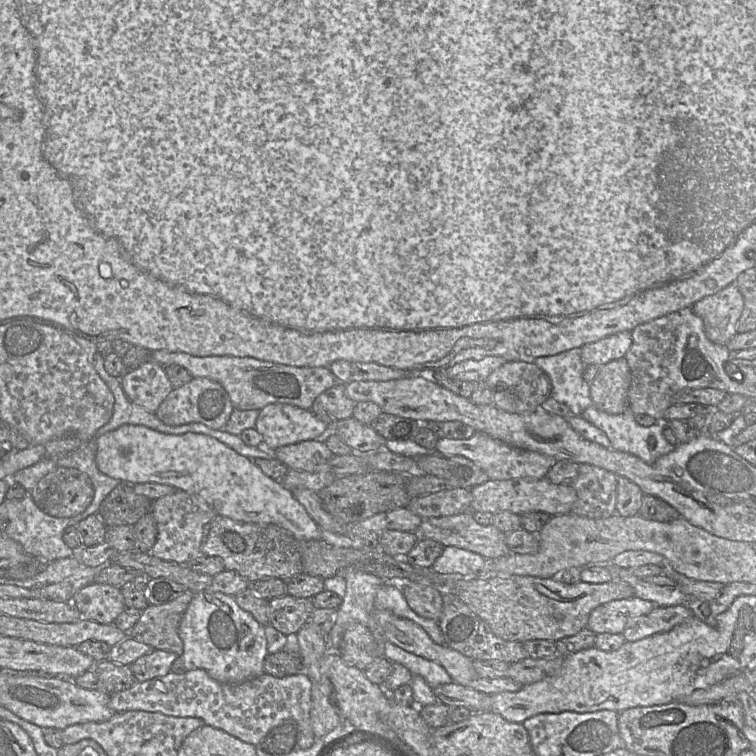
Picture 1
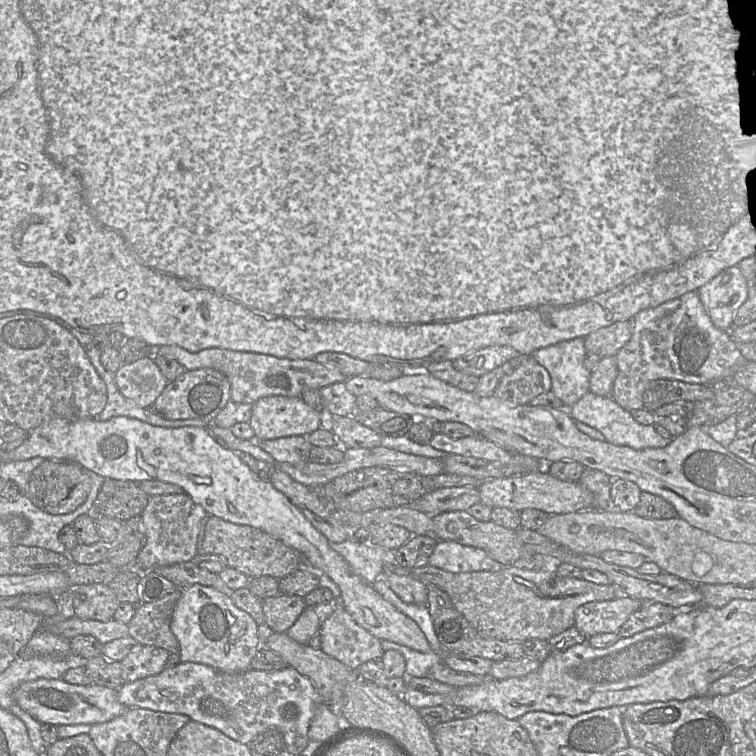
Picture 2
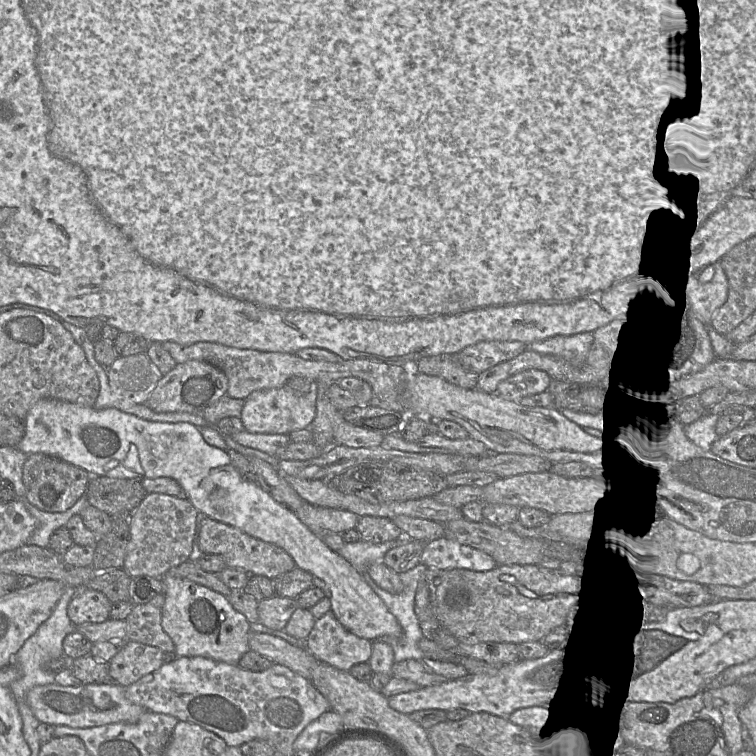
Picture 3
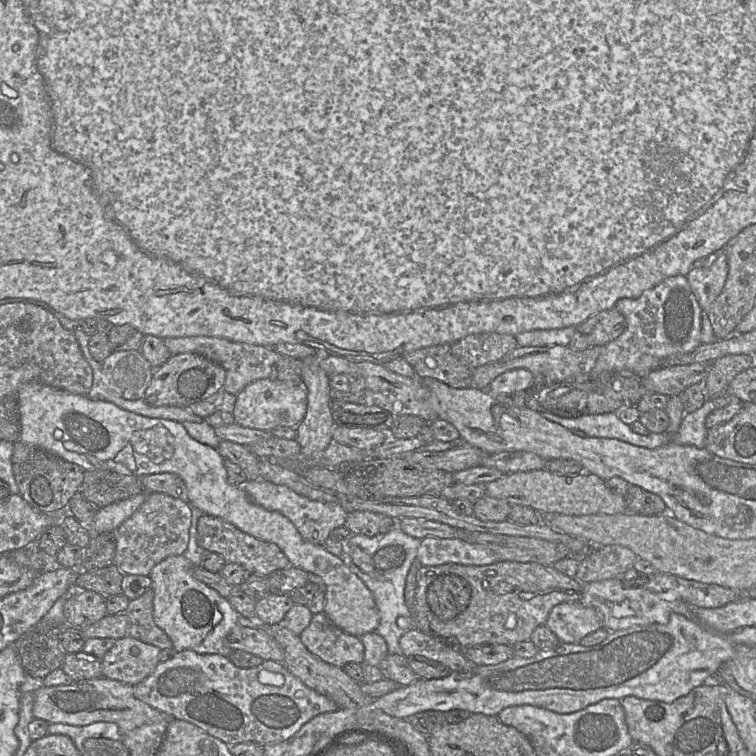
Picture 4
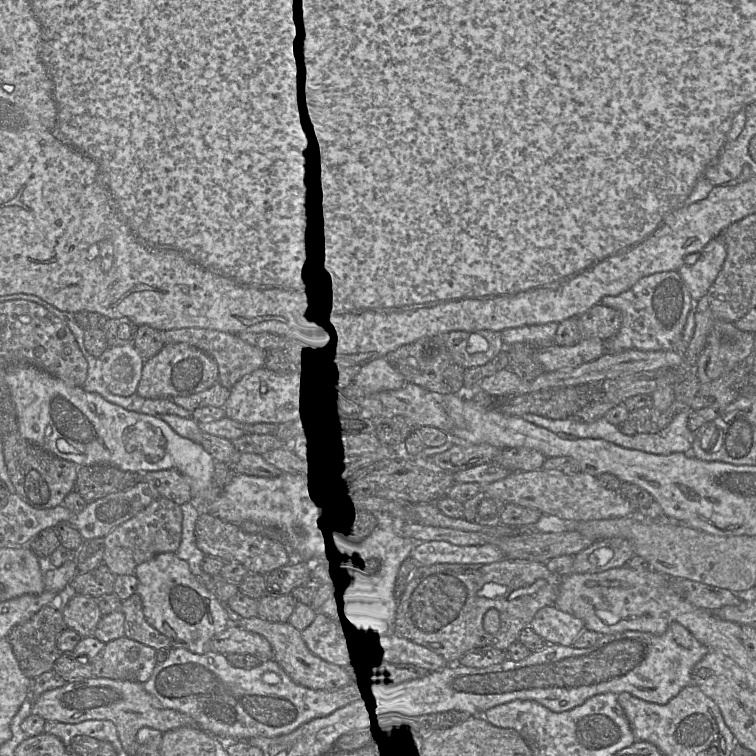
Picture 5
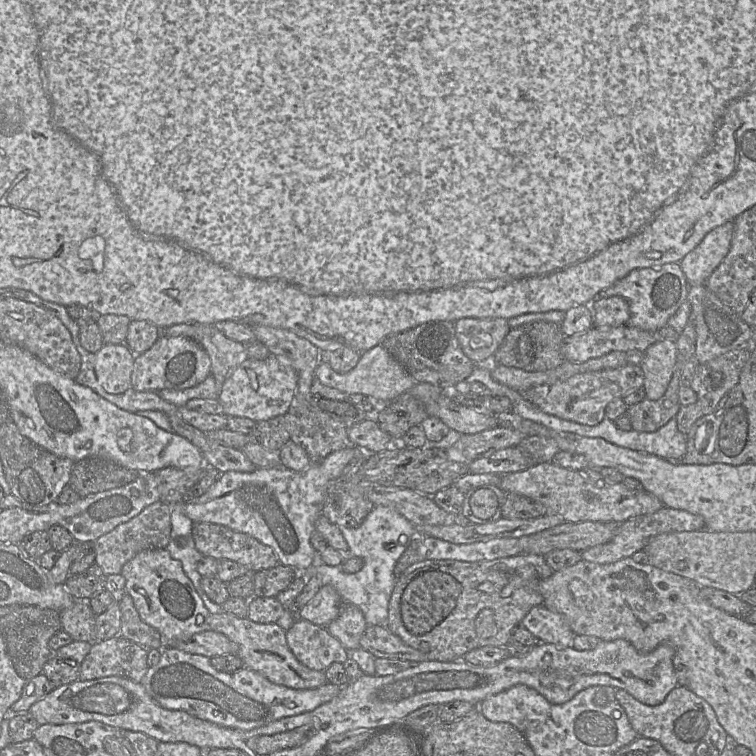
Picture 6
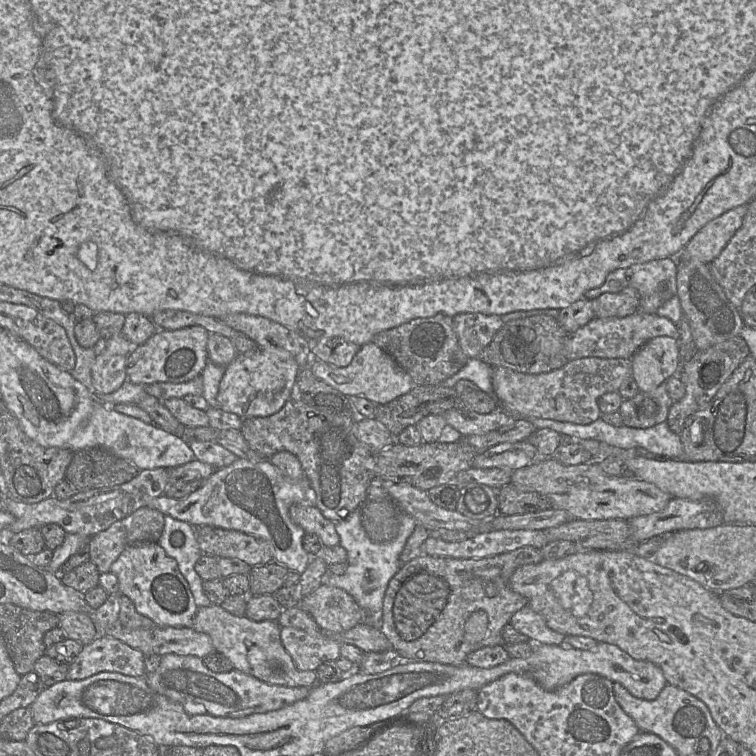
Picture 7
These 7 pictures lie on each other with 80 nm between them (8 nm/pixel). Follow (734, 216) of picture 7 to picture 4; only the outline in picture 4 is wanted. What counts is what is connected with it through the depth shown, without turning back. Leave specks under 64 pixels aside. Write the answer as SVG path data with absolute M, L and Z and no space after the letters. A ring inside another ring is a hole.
M725 249L710 256L709 266L692 268L685 276L704 312L723 290L728 275L728 259Z

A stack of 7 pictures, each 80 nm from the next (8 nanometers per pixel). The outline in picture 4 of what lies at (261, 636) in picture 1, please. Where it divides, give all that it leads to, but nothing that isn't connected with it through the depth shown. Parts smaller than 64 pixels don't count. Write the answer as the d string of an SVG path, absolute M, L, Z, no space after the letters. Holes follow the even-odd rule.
M183 555L169 556L156 564L149 577L153 590L153 620L170 638L175 652L192 650L199 654L220 654L227 657L233 650L227 645L227 636L242 617L214 589L195 579L192 575L192 563Z

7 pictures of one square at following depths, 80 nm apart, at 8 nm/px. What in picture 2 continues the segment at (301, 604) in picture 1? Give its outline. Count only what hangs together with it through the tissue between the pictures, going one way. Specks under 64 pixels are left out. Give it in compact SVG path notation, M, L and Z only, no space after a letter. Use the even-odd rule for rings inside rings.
M278 594L262 600L264 623L274 633L285 633L306 608L299 596Z

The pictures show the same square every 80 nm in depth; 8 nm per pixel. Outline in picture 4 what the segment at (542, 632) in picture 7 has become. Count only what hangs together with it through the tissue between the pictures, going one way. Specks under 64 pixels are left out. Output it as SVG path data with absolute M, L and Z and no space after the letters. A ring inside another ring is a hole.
M580 602L556 605L545 623L561 643L577 644L585 636L603 628L601 614Z

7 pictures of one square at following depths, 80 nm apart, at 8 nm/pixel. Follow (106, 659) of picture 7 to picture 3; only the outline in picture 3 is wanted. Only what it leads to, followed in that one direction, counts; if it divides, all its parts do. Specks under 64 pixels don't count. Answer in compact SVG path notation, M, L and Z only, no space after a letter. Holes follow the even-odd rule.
M127 639L125 645L108 662L109 674L113 682L127 687L160 668L163 664L162 658L161 649Z

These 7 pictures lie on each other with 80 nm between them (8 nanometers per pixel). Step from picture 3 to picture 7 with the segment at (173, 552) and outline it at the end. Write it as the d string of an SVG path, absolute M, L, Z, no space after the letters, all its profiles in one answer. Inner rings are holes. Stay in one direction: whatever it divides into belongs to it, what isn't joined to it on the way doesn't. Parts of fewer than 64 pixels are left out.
M142 507L116 521L108 529L88 538L90 560L100 573L108 573L111 565L130 545L157 543L164 528L165 515L156 509Z

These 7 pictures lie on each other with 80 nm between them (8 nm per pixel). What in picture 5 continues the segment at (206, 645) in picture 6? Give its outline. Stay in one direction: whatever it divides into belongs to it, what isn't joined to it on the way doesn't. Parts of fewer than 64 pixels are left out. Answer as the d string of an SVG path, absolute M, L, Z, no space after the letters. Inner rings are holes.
M229 625L209 641L209 652L250 654L260 662L273 659L272 648L264 637L235 625Z

